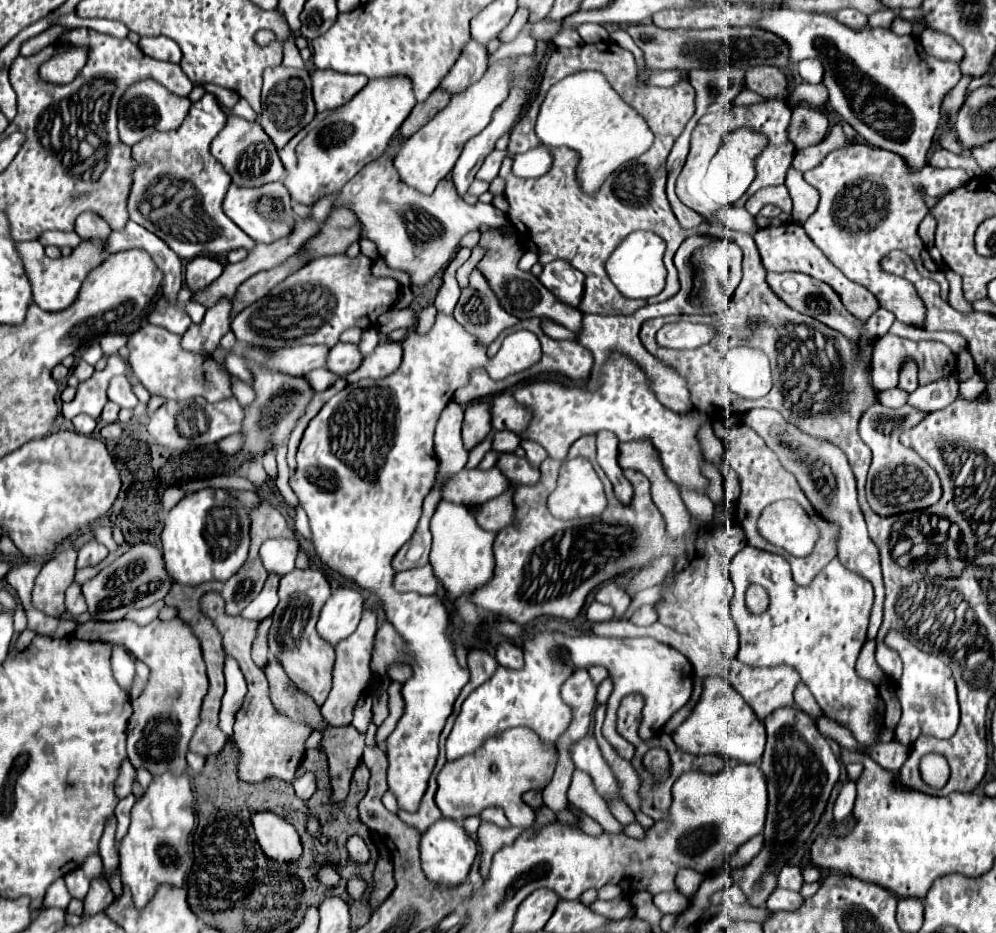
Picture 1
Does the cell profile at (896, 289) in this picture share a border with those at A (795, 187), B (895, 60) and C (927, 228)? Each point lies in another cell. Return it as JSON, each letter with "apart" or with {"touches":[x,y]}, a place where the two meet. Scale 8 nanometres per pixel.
{"A":{"touches":[816,194]},"B":{"touches":[893,153]},"C":{"touches":[920,235]}}

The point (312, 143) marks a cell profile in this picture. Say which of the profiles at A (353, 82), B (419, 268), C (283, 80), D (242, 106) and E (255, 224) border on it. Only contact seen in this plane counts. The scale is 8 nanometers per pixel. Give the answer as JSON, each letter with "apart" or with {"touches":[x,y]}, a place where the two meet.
{"A":{"touches":[345,102]},"B":{"touches":[362,168]},"C":{"touches":[298,132]},"D":"apart","E":{"touches":[287,190]}}

